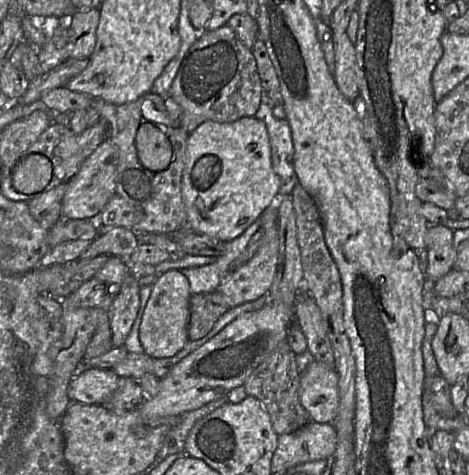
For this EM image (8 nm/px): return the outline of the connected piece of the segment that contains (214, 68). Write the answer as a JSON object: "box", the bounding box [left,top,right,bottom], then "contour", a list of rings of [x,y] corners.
{"box":[169,25,262,134],"contour":[[[228,25],[214,31],[202,31],[184,57],[171,86],[169,96],[182,107],[181,126],[191,134],[205,121],[231,123],[255,116],[261,102],[262,85],[252,50],[246,47]]]}

